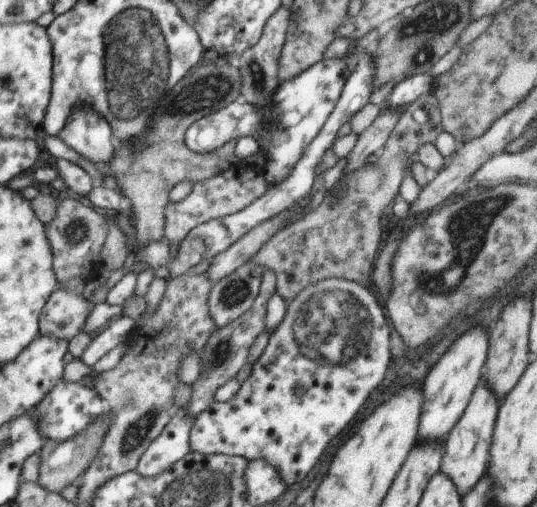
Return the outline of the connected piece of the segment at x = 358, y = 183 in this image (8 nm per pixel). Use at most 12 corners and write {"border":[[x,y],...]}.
{"border":[[429,92],[375,166],[341,178],[251,261],[293,300],[331,274],[369,282],[405,162],[442,134]]}

